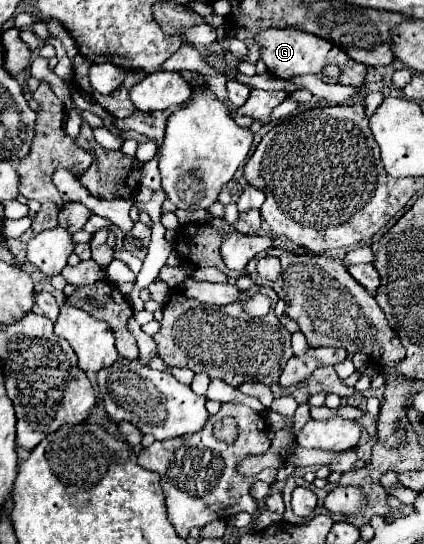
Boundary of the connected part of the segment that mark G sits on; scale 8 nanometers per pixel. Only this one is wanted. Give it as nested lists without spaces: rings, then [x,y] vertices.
[[[264,29],[256,35],[256,43],[260,45],[260,59],[264,61],[264,65],[268,67],[268,71],[274,77],[288,79],[288,77],[310,75],[310,73],[318,75],[326,65],[336,65],[342,69],[342,75],[324,77],[324,83],[340,83],[340,85],[354,85],[354,87],[360,87],[364,83],[366,65],[356,63],[340,47],[336,47],[316,35],[310,35],[310,33],[304,33],[298,29]]]

